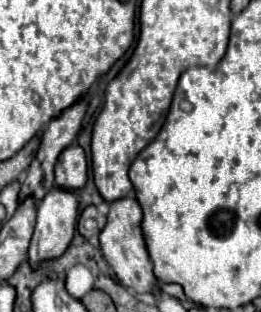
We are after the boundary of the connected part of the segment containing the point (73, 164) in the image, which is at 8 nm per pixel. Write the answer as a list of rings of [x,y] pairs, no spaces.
[[[69,145],[61,151],[55,165],[55,183],[79,191],[87,181],[87,157],[79,145]]]

